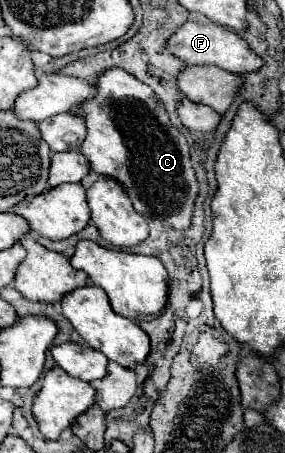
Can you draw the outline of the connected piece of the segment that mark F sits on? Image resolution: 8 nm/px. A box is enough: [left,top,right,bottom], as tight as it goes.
[168,20,264,74]

